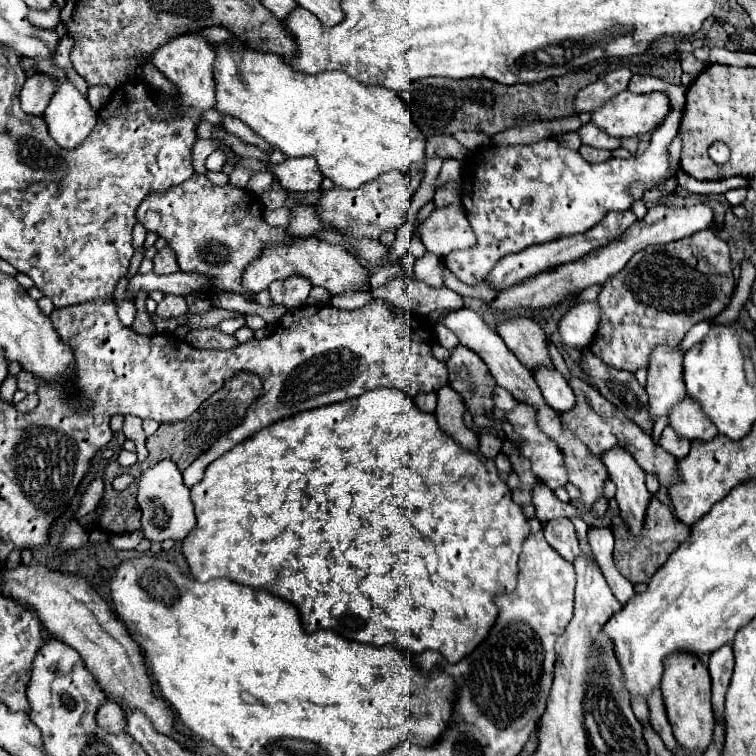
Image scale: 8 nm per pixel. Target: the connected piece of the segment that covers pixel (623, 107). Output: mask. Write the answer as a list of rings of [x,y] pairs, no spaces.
[[[629,90],[617,94],[615,98],[607,100],[601,108],[597,108],[595,112],[591,112],[591,122],[601,128],[603,132],[607,132],[609,136],[615,138],[629,138],[629,136],[639,136],[645,132],[651,132],[657,128],[657,124],[661,124],[661,120],[667,116],[669,112],[669,98],[663,92],[651,92],[651,94],[633,94]]]

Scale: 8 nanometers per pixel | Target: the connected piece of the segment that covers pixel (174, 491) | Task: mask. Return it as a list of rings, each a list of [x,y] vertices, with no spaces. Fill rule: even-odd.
[[[161,460],[159,464],[147,468],[139,476],[139,494],[137,502],[141,506],[141,524],[143,524],[143,534],[147,540],[183,540],[187,532],[195,526],[195,514],[193,514],[193,502],[189,496],[189,488],[183,484],[183,476],[177,468],[175,462],[171,460]]]

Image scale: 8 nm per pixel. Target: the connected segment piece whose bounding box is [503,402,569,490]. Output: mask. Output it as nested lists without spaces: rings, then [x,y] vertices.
[[[517,402],[517,406],[511,410],[511,412],[505,412],[503,416],[505,422],[509,422],[513,426],[513,430],[521,436],[521,442],[519,442],[519,450],[525,458],[531,460],[531,470],[533,474],[539,478],[539,482],[543,482],[545,486],[549,486],[551,490],[557,490],[557,488],[563,488],[569,478],[567,478],[567,468],[565,468],[565,458],[563,458],[563,450],[559,448],[559,444],[547,436],[539,424],[537,424],[537,408],[531,406],[531,404],[525,404],[525,402]]]

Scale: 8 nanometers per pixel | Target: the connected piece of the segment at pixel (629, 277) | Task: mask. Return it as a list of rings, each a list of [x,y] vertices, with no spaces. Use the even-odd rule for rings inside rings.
[[[701,230],[671,244],[643,248],[627,262],[627,268],[623,268],[619,276],[611,276],[611,280],[603,284],[601,294],[597,298],[603,316],[599,332],[589,348],[595,356],[599,356],[607,364],[613,364],[615,368],[629,372],[635,372],[639,368],[647,370],[649,356],[655,346],[665,344],[669,348],[677,348],[691,326],[715,318],[729,304],[733,290],[735,278],[729,264],[729,246],[719,240],[711,230]]]

